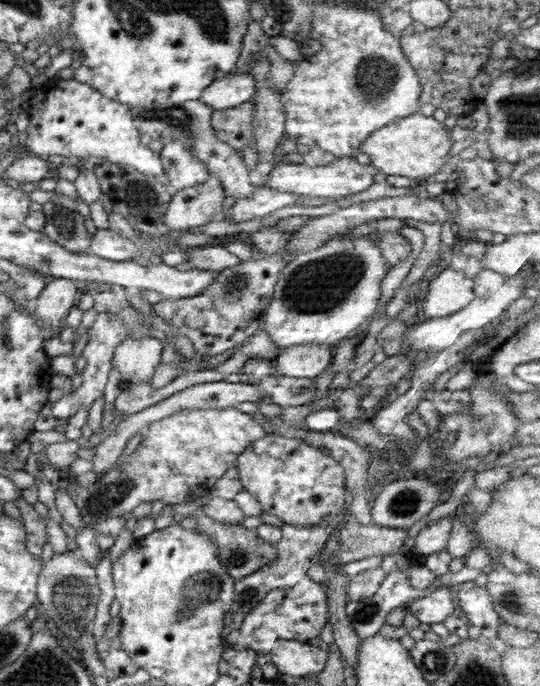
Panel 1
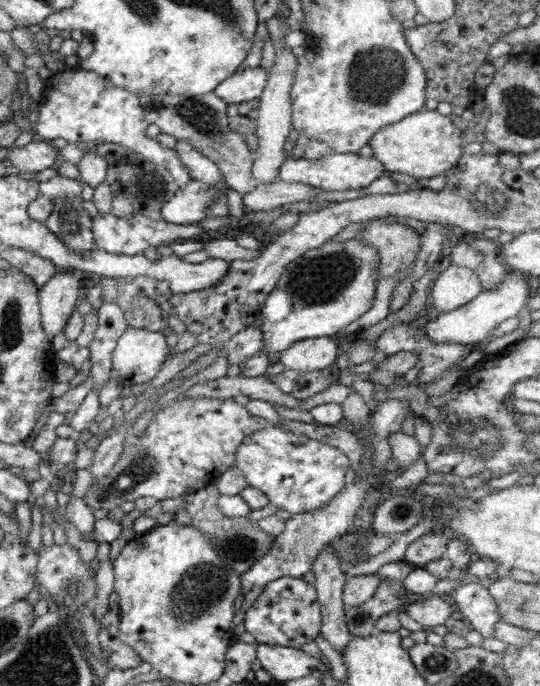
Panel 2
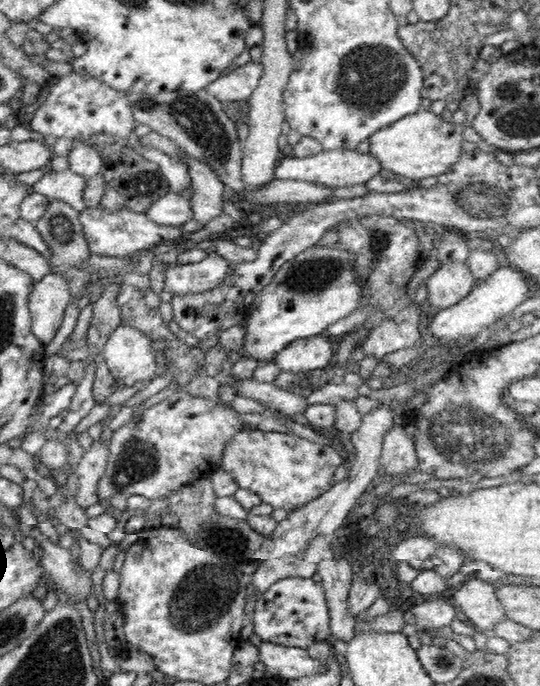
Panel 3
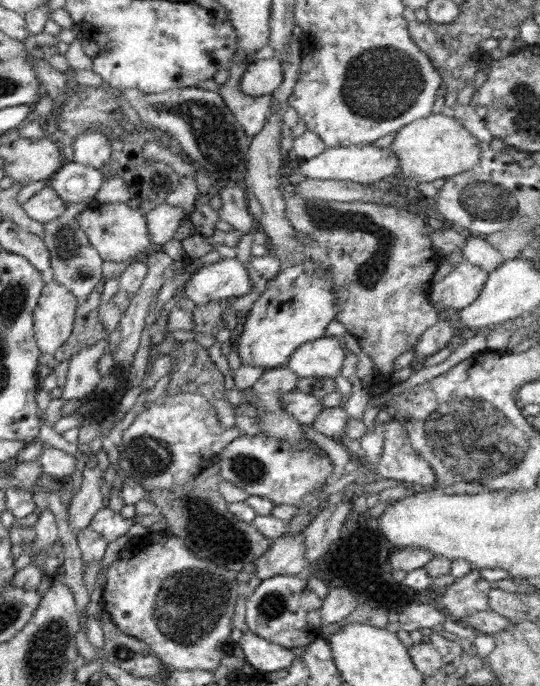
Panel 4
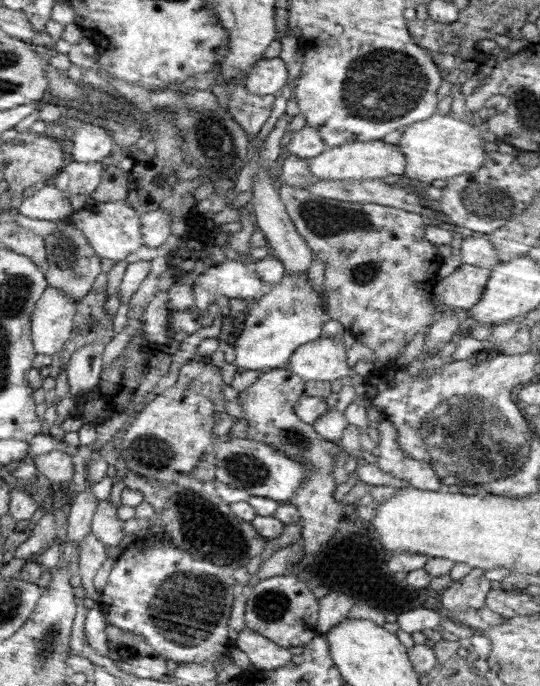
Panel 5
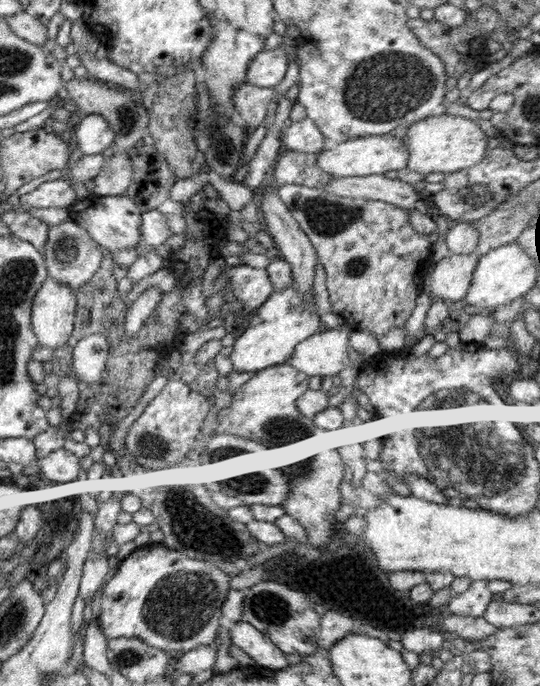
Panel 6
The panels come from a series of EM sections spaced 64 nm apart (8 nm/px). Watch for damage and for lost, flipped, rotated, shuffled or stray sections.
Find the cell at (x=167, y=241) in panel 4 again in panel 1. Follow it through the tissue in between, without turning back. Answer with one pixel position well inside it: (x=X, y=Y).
(x=189, y=209)

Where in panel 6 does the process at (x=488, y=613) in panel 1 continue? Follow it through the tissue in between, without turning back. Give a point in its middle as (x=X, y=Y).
(x=473, y=602)

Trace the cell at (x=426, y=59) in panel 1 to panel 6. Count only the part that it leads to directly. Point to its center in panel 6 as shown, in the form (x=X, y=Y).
(x=462, y=48)

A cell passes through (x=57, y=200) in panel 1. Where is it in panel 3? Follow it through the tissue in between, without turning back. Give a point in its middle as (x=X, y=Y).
(x=60, y=228)

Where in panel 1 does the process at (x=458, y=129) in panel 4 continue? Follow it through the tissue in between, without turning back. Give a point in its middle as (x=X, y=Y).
(x=417, y=146)

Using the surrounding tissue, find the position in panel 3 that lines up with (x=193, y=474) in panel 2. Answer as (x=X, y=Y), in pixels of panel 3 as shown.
(x=185, y=473)

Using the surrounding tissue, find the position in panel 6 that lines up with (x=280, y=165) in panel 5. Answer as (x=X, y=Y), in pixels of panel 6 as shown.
(x=282, y=162)

